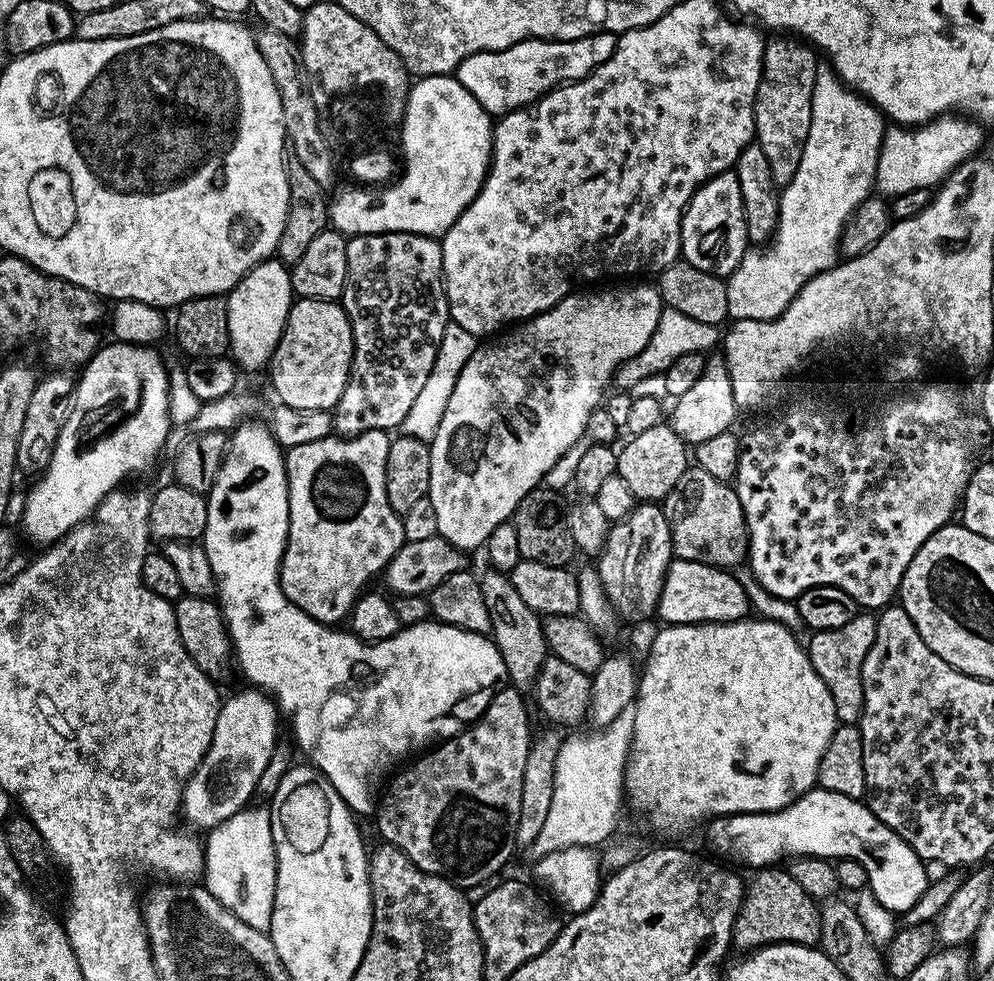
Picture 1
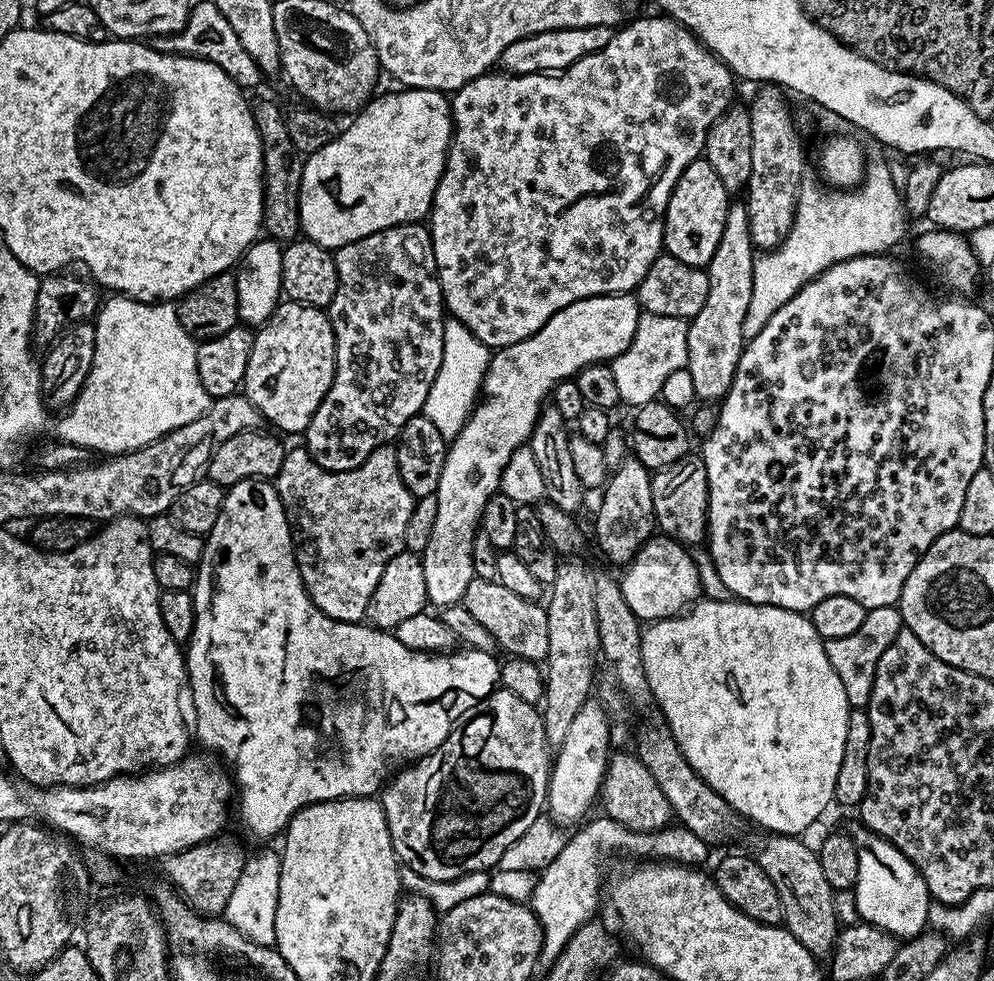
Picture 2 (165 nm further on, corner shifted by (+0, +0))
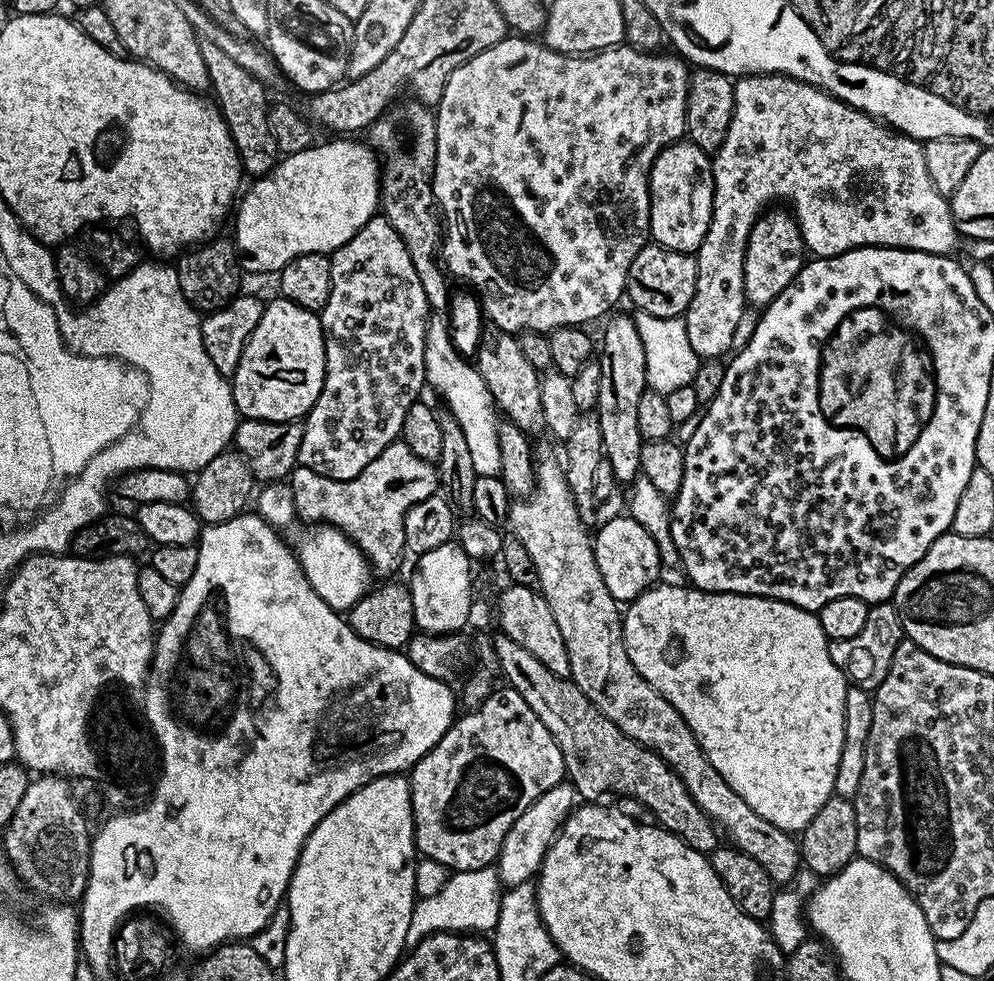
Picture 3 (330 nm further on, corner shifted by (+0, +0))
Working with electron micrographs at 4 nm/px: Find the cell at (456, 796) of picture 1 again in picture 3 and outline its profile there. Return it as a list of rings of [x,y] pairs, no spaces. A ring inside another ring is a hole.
[[[507,686],[497,687],[491,696],[484,699],[483,704],[475,705],[463,716],[464,713],[459,718],[453,720],[444,737],[417,764],[412,765],[408,782],[410,798],[412,799],[416,851],[423,859],[425,856],[426,859],[433,860],[434,863],[441,864],[442,867],[448,868],[447,870],[452,872],[469,872],[470,870],[478,870],[479,868],[495,865],[500,859],[502,842],[506,838],[508,831],[514,826],[514,822],[518,822],[518,818],[522,818],[522,814],[526,814],[528,807],[543,792],[558,786],[566,776],[562,750],[558,746],[558,742],[554,742],[550,730],[546,730],[546,726],[542,726],[542,718],[538,718],[538,714],[534,714],[534,710],[530,710],[530,706],[526,706],[526,698],[522,698],[522,694],[518,694],[512,688]]]

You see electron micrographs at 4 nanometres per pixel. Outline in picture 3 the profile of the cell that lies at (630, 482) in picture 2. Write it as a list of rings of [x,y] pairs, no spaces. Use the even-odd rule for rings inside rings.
[[[613,315],[607,321],[604,328],[604,348],[602,344],[602,382],[600,383],[599,400],[596,403],[600,429],[602,430],[602,446],[604,447],[604,459],[609,460],[616,475],[617,481],[621,485],[628,486],[641,475],[640,459],[646,441],[638,430],[638,402],[642,399],[642,394],[648,388],[646,378],[646,350],[642,350],[642,337],[638,335],[638,326],[635,319],[629,316]]]

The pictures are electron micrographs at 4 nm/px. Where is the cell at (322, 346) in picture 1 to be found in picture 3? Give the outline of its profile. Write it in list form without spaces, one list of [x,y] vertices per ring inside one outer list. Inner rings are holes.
[[[269,299],[265,303],[262,318],[258,326],[254,326],[254,334],[250,334],[242,350],[238,370],[230,377],[236,411],[246,420],[266,422],[300,420],[307,416],[314,406],[324,385],[324,331],[320,325],[319,315],[289,300],[275,299],[272,301]]]

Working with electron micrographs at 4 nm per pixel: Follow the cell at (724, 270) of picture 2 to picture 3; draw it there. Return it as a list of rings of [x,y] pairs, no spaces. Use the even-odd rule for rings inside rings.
[[[761,74],[758,76],[742,76],[735,81],[734,114],[730,122],[730,130],[726,134],[726,142],[712,156],[712,177],[714,178],[714,206],[712,207],[712,221],[710,230],[702,242],[699,252],[695,253],[698,266],[698,282],[696,293],[690,302],[686,315],[683,317],[686,334],[690,334],[690,346],[694,346],[697,356],[704,360],[724,358],[733,351],[734,334],[738,330],[740,320],[746,315],[746,301],[744,299],[744,259],[746,246],[750,238],[752,227],[757,220],[769,211],[775,200],[789,200],[791,211],[800,225],[800,232],[804,236],[805,249],[813,257],[837,256],[855,248],[909,248],[912,252],[929,252],[935,256],[946,256],[955,253],[958,233],[956,223],[952,217],[952,206],[949,197],[942,195],[934,186],[930,178],[930,170],[926,168],[926,154],[924,145],[911,136],[903,135],[881,121],[872,119],[865,112],[851,108],[837,96],[831,96],[823,88],[816,88],[813,84],[804,84],[800,80],[792,80],[788,76],[779,74]]]

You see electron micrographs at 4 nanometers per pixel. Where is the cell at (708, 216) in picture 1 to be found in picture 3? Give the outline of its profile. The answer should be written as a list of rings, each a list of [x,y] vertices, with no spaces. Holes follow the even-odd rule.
[[[677,142],[664,148],[652,167],[648,179],[650,190],[650,226],[648,231],[655,243],[664,248],[695,254],[699,252],[712,221],[714,178],[712,156],[697,144]]]

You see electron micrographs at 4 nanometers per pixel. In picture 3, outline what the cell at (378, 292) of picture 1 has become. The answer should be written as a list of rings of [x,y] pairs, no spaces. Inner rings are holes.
[[[384,215],[371,216],[366,222],[366,226],[362,230],[358,230],[358,234],[354,234],[354,238],[350,238],[350,242],[346,242],[331,253],[330,259],[332,262],[330,298],[326,302],[326,306],[318,313],[320,325],[324,331],[324,385],[314,406],[302,420],[304,433],[302,434],[302,446],[298,450],[298,464],[299,467],[314,470],[314,474],[322,474],[326,478],[349,480],[357,476],[367,464],[374,462],[374,458],[378,458],[378,454],[382,454],[382,450],[386,450],[386,446],[401,435],[406,412],[410,410],[413,403],[421,399],[420,391],[425,391],[424,343],[426,342],[430,309],[426,290],[422,290],[422,282],[418,282],[418,270],[414,270],[414,262],[402,242],[402,238],[394,230],[394,226],[388,224]]]

